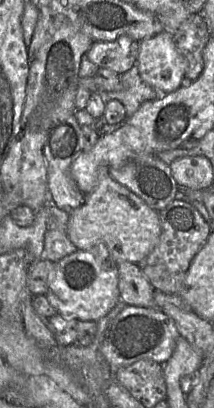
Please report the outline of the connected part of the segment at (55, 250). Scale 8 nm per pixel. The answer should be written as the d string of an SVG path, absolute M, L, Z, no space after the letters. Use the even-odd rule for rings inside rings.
M50 203L38 210L36 214L45 215L45 220L48 220L50 216L56 217L58 220L58 228L46 230L42 259L56 263L78 250L67 235L69 212L61 210L53 203Z

